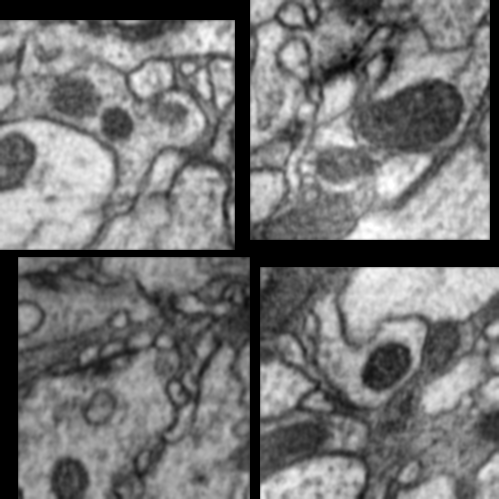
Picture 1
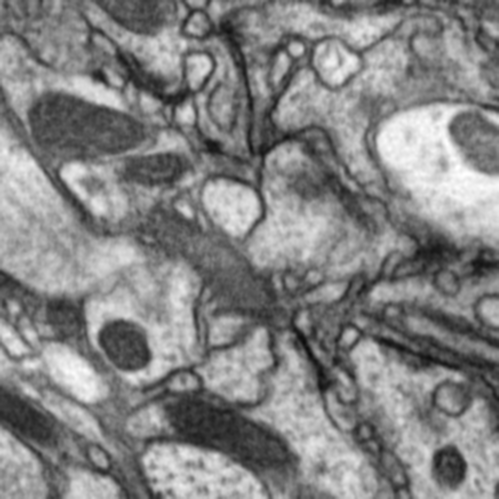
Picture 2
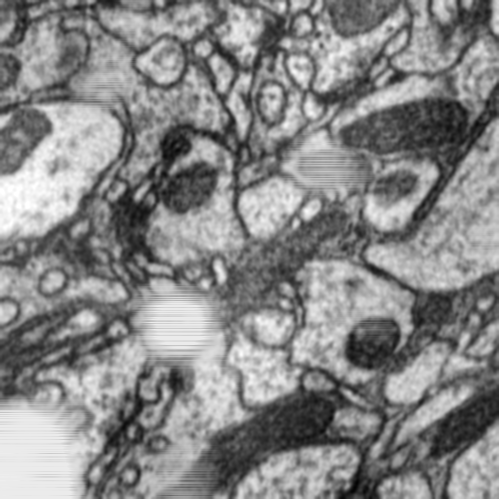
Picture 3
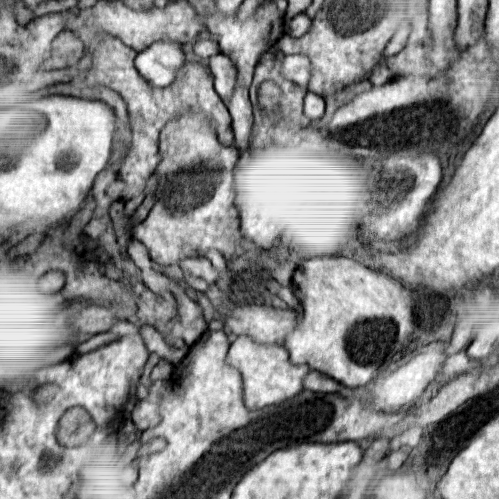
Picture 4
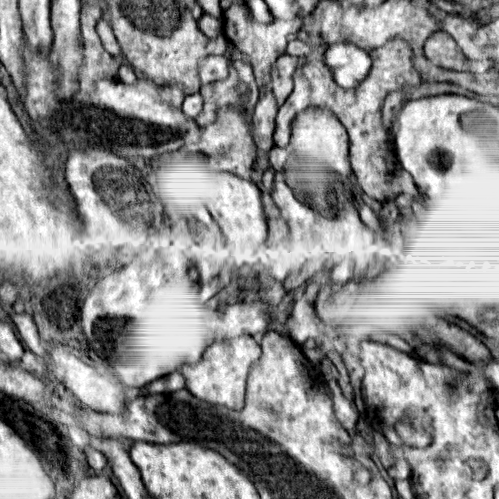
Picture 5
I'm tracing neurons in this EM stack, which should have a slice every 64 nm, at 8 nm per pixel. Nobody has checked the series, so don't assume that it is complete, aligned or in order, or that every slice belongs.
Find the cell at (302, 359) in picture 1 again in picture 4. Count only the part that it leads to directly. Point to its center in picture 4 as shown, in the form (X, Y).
(265, 326)

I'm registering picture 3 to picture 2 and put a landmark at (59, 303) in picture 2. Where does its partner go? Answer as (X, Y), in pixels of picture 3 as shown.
(439, 303)

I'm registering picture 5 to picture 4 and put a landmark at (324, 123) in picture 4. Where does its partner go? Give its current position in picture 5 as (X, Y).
(182, 123)

